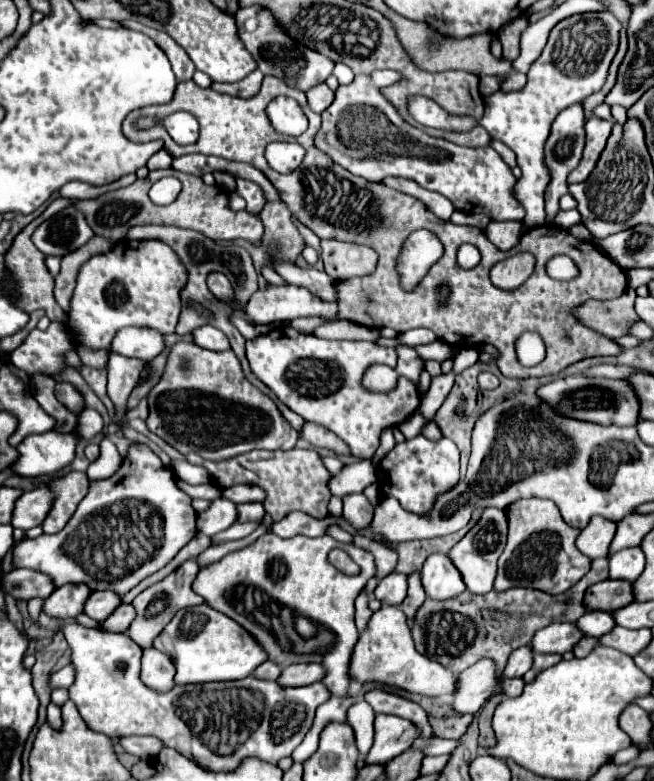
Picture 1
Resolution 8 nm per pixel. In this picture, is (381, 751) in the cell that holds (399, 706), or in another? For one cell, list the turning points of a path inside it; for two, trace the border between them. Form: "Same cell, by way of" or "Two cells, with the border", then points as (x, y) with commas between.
Two cells, with the border (376, 713), (391, 714), (403, 719), (407, 718), (410, 722), (413, 722), (413, 725), (418, 726), (421, 737)

